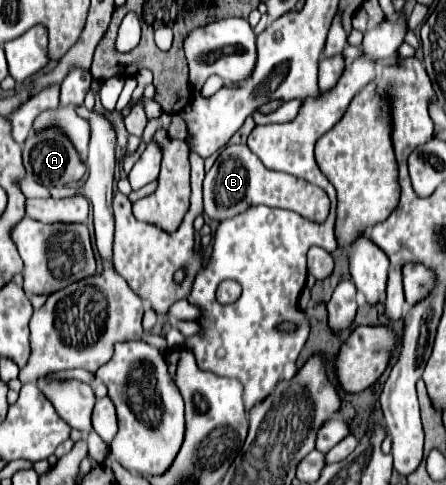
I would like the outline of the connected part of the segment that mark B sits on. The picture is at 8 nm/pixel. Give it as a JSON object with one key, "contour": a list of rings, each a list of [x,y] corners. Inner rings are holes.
{"contour":[[[226,146],[210,172],[204,178],[204,212],[210,220],[222,222],[226,218],[234,218],[246,212],[250,206],[278,206],[288,210],[298,210],[302,216],[312,218],[316,222],[324,222],[330,210],[330,200],[326,192],[302,178],[294,178],[290,174],[268,170],[248,146]]]}

